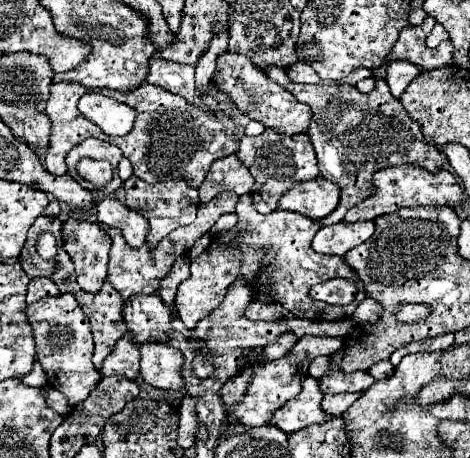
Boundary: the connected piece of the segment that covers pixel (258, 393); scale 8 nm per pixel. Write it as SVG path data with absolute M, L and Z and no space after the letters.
M306 334L304 338L300 338L296 342L296 346L292 348L292 352L280 360L274 360L274 362L268 362L264 364L262 368L256 370L256 376L252 378L252 384L248 386L248 392L244 396L244 400L232 408L232 414L236 414L236 418L240 420L240 424L244 426L264 426L268 424L268 420L274 416L274 412L278 408L282 408L288 400L292 400L294 396L300 394L300 388L302 388L302 380L304 380L304 374L308 372L308 366L310 362L316 358L316 356L322 356L322 354L334 354L342 348L342 338L330 338L330 336L312 336L312 334Z

